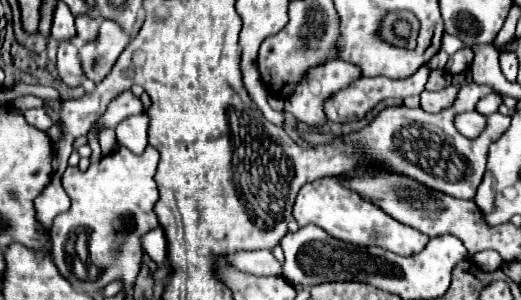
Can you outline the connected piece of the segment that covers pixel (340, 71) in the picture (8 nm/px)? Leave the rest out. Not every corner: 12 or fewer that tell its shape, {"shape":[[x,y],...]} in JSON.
{"shape":[[344,60],[308,72],[286,112],[318,128],[328,122],[324,100],[360,80]]}

